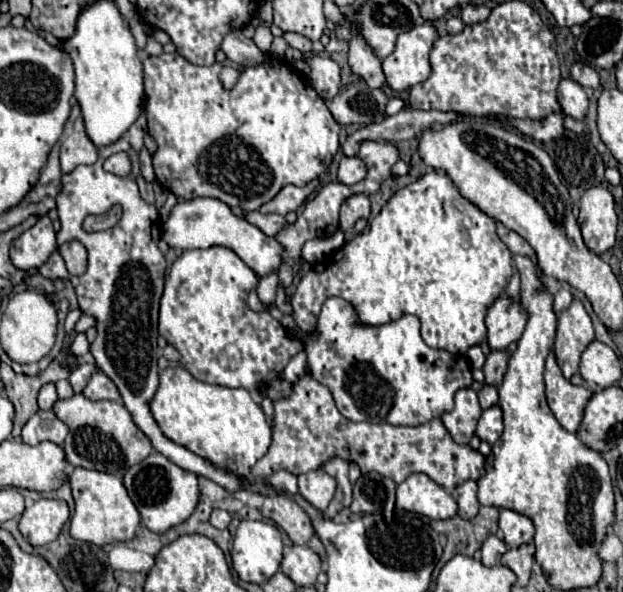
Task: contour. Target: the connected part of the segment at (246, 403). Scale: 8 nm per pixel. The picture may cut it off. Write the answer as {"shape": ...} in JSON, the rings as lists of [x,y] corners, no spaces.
{"shape":[[[169,366],[159,372],[159,388],[151,400],[151,414],[155,422],[159,424],[161,432],[173,440],[175,444],[191,450],[193,454],[205,458],[209,464],[217,468],[229,468],[229,456],[239,454],[241,462],[231,464],[235,468],[251,468],[271,446],[271,426],[267,424],[267,418],[257,402],[253,402],[251,394],[245,388],[225,388],[225,386],[215,386],[207,382],[195,380],[183,366]]]}

